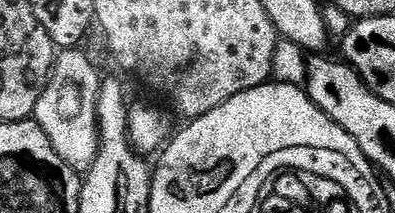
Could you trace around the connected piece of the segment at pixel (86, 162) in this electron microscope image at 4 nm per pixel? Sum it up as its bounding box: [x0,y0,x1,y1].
[32,48,100,170]

